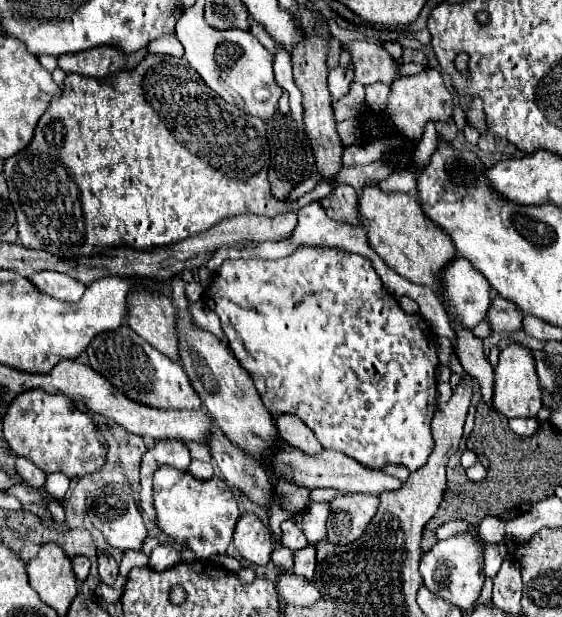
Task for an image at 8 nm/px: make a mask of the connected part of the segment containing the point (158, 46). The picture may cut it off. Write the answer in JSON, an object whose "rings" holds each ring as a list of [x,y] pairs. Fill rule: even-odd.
{"rings":[[[168,34],[168,36],[162,36],[158,40],[152,40],[152,44],[148,44],[146,48],[148,48],[148,52],[170,54],[174,58],[180,58],[184,54],[184,48],[182,48],[182,44],[178,42],[178,38],[174,34]]]}

